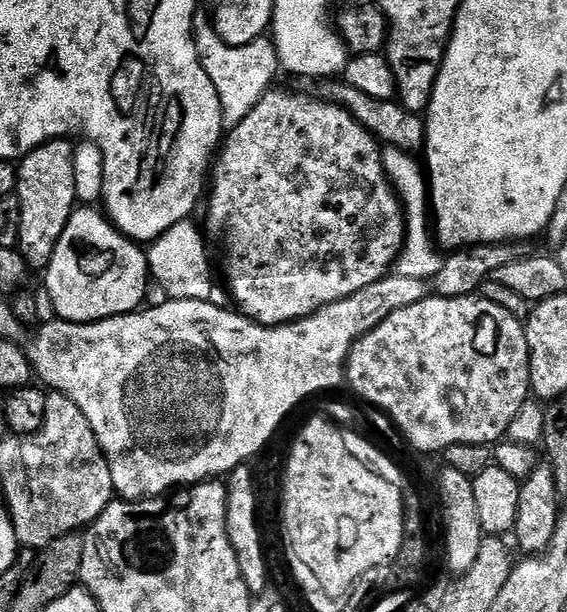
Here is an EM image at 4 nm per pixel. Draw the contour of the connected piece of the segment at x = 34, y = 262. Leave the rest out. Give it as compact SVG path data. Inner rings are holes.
M56 138L38 146L17 163L18 244L17 251L31 271L45 271L52 252L76 209L76 178L74 176L75 143Z

